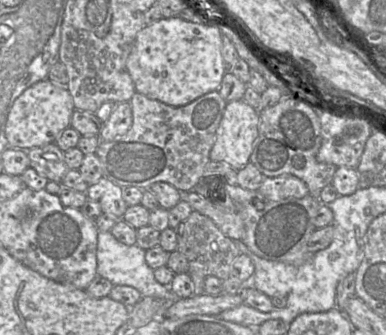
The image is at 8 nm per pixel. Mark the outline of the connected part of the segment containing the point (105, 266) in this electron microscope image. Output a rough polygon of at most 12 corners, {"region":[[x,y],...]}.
{"region":[[98,233],[97,275],[143,297],[173,303],[179,298],[160,284],[146,250]]}

